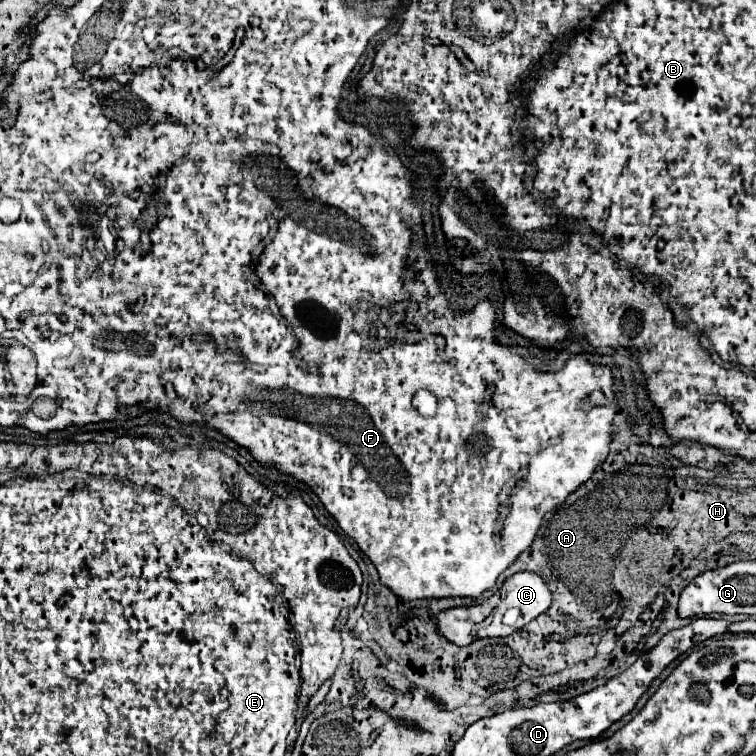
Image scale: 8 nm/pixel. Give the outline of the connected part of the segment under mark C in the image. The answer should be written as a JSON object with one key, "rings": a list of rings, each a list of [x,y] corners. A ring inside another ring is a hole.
{"rings":[[[518,572],[510,576],[498,592],[494,592],[482,604],[470,608],[450,608],[438,614],[438,630],[456,646],[468,646],[478,638],[488,636],[510,636],[512,632],[526,626],[538,614],[544,614],[554,602],[554,592],[536,572]]]}

